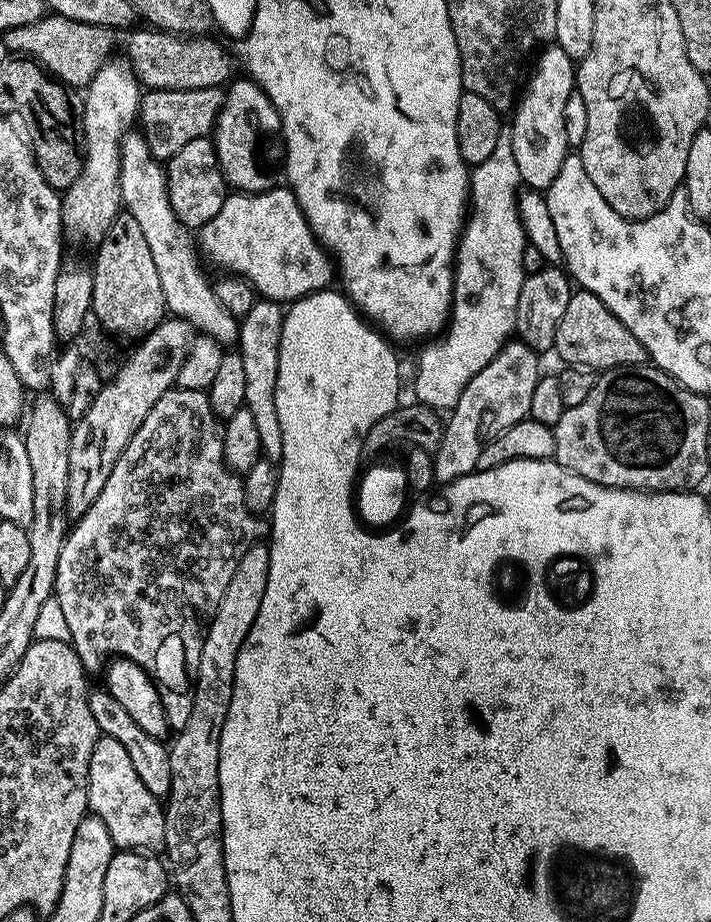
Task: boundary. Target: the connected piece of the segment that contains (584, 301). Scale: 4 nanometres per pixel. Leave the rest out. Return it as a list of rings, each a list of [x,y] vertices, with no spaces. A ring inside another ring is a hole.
[[[573,291],[570,303],[558,322],[558,334],[554,352],[564,359],[563,363],[577,368],[607,370],[610,368],[628,368],[632,364],[643,364],[648,360],[648,351],[614,318],[614,314],[592,292]]]

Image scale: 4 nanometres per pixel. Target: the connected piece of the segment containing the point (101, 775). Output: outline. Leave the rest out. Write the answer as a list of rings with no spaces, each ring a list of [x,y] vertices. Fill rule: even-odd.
[[[101,735],[94,746],[94,754],[90,754],[90,770],[88,771],[88,811],[106,822],[106,830],[110,830],[110,838],[117,849],[143,850],[148,854],[156,854],[164,846],[164,809],[161,801],[138,778],[134,765],[130,763],[130,754],[114,738]]]

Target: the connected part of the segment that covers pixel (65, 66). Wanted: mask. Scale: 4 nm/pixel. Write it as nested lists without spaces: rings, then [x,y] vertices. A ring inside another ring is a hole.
[[[45,14],[33,24],[23,24],[9,28],[3,33],[2,40],[9,53],[19,54],[37,60],[43,64],[57,80],[73,90],[83,89],[98,74],[98,70],[113,55],[113,29],[99,24],[83,24],[77,20],[68,20],[65,16]]]

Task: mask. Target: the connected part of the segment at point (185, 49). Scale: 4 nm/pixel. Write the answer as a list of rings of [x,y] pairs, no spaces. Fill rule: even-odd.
[[[140,26],[137,32],[129,31],[128,36],[128,53],[126,53],[126,59],[129,64],[131,64],[134,74],[137,80],[140,81],[141,85],[148,90],[206,90],[207,88],[218,88],[223,89],[225,85],[233,79],[234,73],[232,73],[232,64],[234,68],[234,56],[231,51],[228,52],[219,44],[218,41],[212,40],[213,38],[185,38],[179,34],[173,34],[170,32],[165,32],[163,30],[153,30],[148,26]]]

